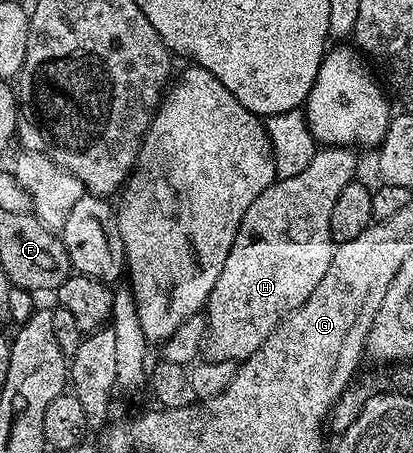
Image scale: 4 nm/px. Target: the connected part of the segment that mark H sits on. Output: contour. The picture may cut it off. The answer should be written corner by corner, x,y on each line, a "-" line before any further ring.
345,145
316,148
313,155
313,163
309,163
309,167
305,167
305,171
300,171
298,175
293,175
292,177
278,178
268,189
261,191
261,195
257,195
257,199
253,199
253,203
249,203
249,211
245,211
245,215
241,219
241,227
237,227
237,235
233,239
233,247
229,247
229,259
225,259
225,267
221,267
221,275
217,275
217,283
213,283
213,291
209,295
205,306
207,319
205,353
210,360
238,363
245,360
249,355
253,355
253,351
257,351
257,347
261,347
261,343
265,343
265,339
269,339
271,332
292,311
299,309
301,303
305,303
305,299
309,299
309,295
313,295
313,290
317,287
317,283
321,283
321,279
325,276
325,270
329,268
329,259
333,259
335,254
337,243
331,237
333,203
337,203
337,195
341,195
341,190
351,181
356,180
357,173
355,173
355,168
358,167
359,161
355,158
355,153
356,150
354,148

